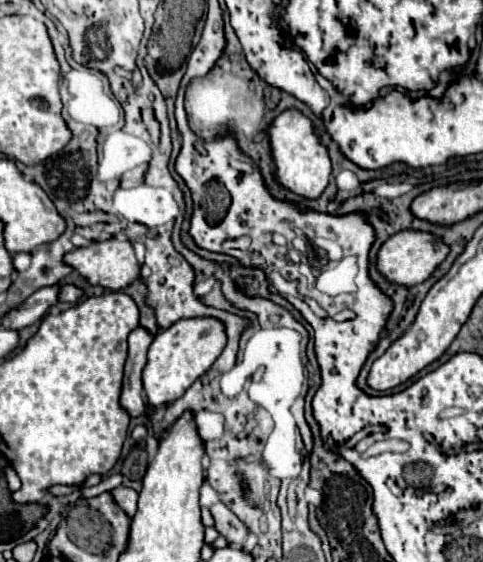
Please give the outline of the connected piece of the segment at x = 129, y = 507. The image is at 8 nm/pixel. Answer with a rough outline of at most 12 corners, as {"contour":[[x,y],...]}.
{"contour":[[126,486],[112,490],[116,503],[133,518],[138,493]]}

